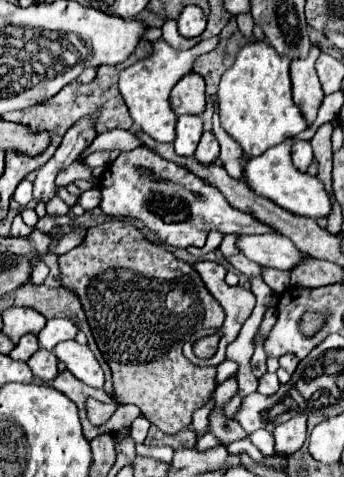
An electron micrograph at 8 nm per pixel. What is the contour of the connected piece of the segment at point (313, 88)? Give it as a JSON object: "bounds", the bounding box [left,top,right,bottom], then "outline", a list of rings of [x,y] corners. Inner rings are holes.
{"bounds":[291,46,323,126],"outline":[[[319,46],[311,50],[311,54],[305,60],[293,60],[291,62],[291,80],[293,80],[293,100],[299,106],[303,118],[307,120],[307,126],[317,118],[317,110],[323,102],[323,90],[317,78],[317,72],[313,68],[315,60],[319,56]]]}

